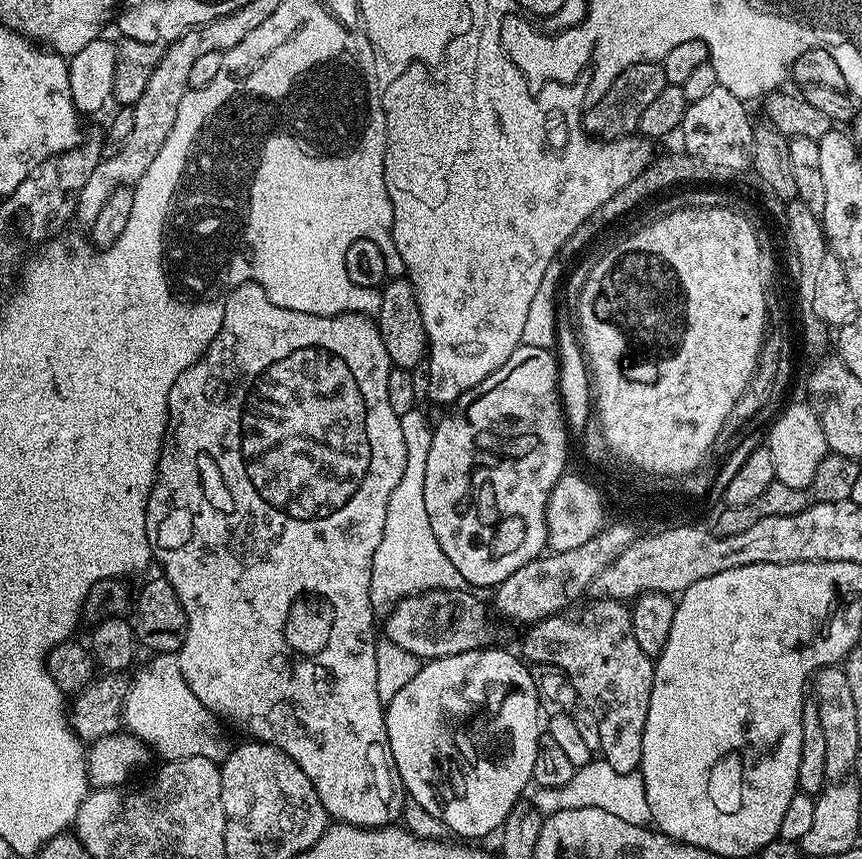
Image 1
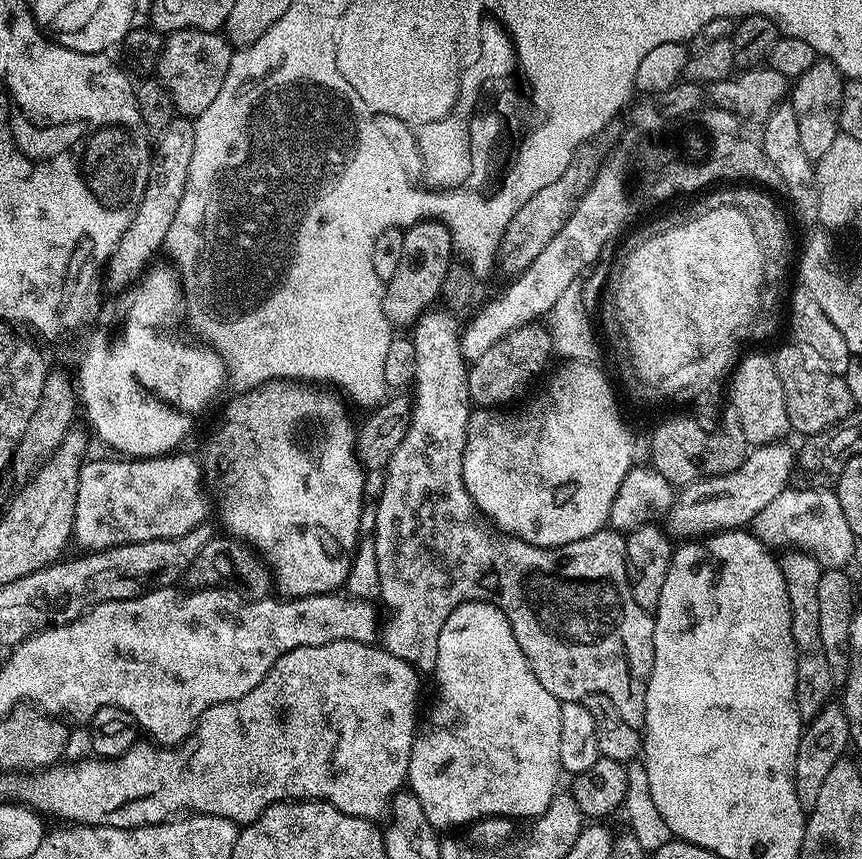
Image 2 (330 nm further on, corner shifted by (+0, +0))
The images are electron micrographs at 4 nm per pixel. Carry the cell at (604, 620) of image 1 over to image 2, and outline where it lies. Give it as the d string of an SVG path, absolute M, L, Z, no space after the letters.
M433 306L428 311L423 312L420 315L420 319L416 321L414 327L410 332L410 339L414 342L414 354L418 354L418 370L416 371L416 379L414 381L414 389L416 388L416 394L414 393L414 399L412 401L412 417L410 418L409 429L406 430L406 436L399 443L398 448L394 450L393 456L390 458L386 471L383 473L384 477L384 489L380 492L380 501L376 504L376 549L374 549L374 555L376 558L376 565L378 566L378 582L380 583L380 591L378 593L378 600L381 605L382 603L388 607L388 620L383 621L382 624L382 646L390 654L394 654L394 658L402 658L402 662L410 662L410 666L414 666L416 671L421 674L432 674L435 673L436 663L438 662L438 634L442 634L442 626L446 622L446 618L450 618L450 614L458 606L462 606L466 602L487 602L498 606L498 610L502 610L502 614L506 614L506 618L510 622L510 626L514 630L514 638L518 638L518 646L522 646L522 654L526 654L526 662L530 662L530 670L538 678L538 682L542 682L542 686L546 686L546 690L550 690L550 694L554 694L554 698L559 700L578 700L583 702L588 696L594 694L602 694L606 698L610 698L610 702L614 702L614 706L618 706L618 714L622 714L622 718L629 726L634 726L638 729L643 729L644 723L646 722L646 686L650 682L650 670L652 669L652 663L654 662L654 616L651 611L642 606L638 606L638 602L634 602L634 594L632 593L632 587L628 585L628 563L626 562L626 536L625 533L617 532L611 527L605 526L600 532L590 534L590 538L578 538L578 542L570 542L566 546L558 546L557 548L543 548L542 546L534 546L530 542L525 540L519 540L516 536L509 536L499 530L497 530L487 519L482 518L482 513L479 508L476 507L476 503L470 498L470 494L466 486L464 485L464 451L466 450L466 442L468 441L468 419L473 414L473 409L470 407L470 401L468 399L468 370L469 365L466 363L462 353L460 353L460 336L462 331L461 321L456 321L458 318L455 311L449 311L444 306Z

